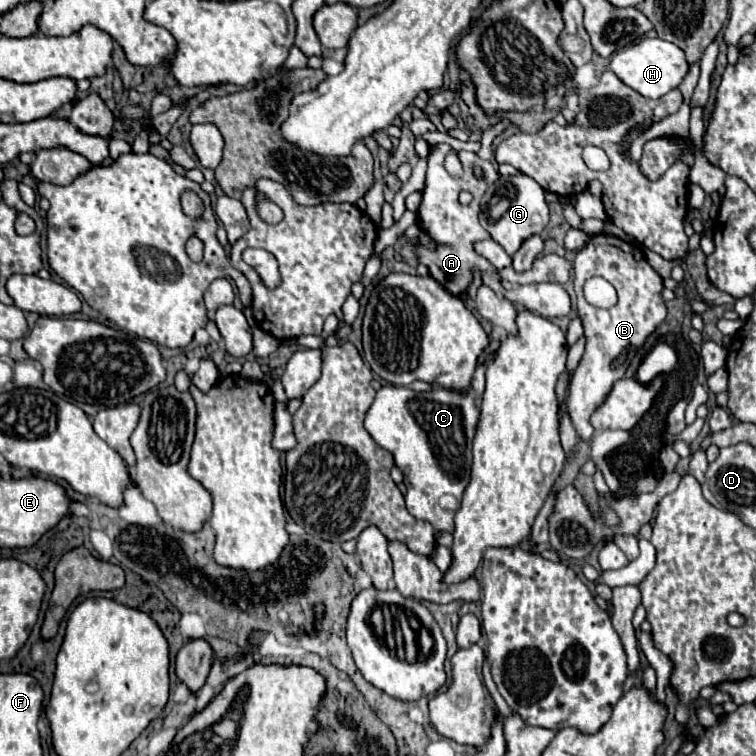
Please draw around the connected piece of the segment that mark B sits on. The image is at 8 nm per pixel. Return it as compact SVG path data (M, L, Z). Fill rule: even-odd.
M605 233L593 235L587 241L587 245L577 253L573 271L575 271L577 307L579 307L579 315L583 317L587 347L571 379L569 397L567 397L567 413L577 431L577 437L581 441L589 441L593 437L593 425L589 423L589 417L607 399L609 391L613 389L613 383L625 375L625 369L629 361L633 359L633 355L637 353L637 349L655 331L655 327L666 318L667 307L661 296L664 288L663 278L647 263L645 255L637 247L617 237L611 237ZM595 275L607 279L615 287L619 295L619 301L615 307L599 309L585 301L583 283Z

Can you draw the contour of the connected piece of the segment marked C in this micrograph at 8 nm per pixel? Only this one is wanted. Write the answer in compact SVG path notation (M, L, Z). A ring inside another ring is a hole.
M385 385L377 391L375 401L371 409L367 411L365 429L383 449L387 449L393 455L395 465L405 475L405 483L409 487L405 495L407 511L417 519L429 521L437 533L453 531L453 515L461 505L465 487L469 485L471 443L475 435L475 425L477 425L477 407L473 405L471 391L465 395L455 393L455 391L445 391L445 389L417 393L417 391L411 391L409 387Z

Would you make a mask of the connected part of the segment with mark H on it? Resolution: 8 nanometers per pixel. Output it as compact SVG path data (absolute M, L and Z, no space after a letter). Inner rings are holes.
M655 37L655 39L643 39L637 45L617 51L609 63L609 71L613 71L625 85L635 89L643 97L659 99L665 93L669 93L671 89L679 87L679 83L683 81L683 77L689 71L689 65L687 65L685 53L677 45Z

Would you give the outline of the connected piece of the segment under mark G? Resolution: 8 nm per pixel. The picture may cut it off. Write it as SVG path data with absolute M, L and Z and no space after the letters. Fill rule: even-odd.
M517 173L499 177L483 197L483 211L479 215L481 225L489 231L489 235L509 253L513 255L521 243L533 233L541 233L549 223L549 207L545 201L545 189L531 177Z

